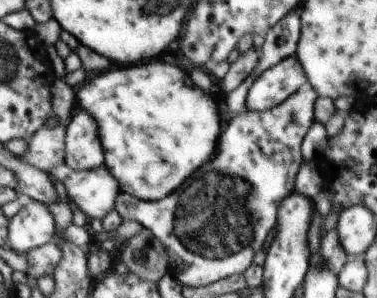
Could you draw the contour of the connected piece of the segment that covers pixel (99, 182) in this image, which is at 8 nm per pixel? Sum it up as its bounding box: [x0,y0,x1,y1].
[47,162,121,219]

